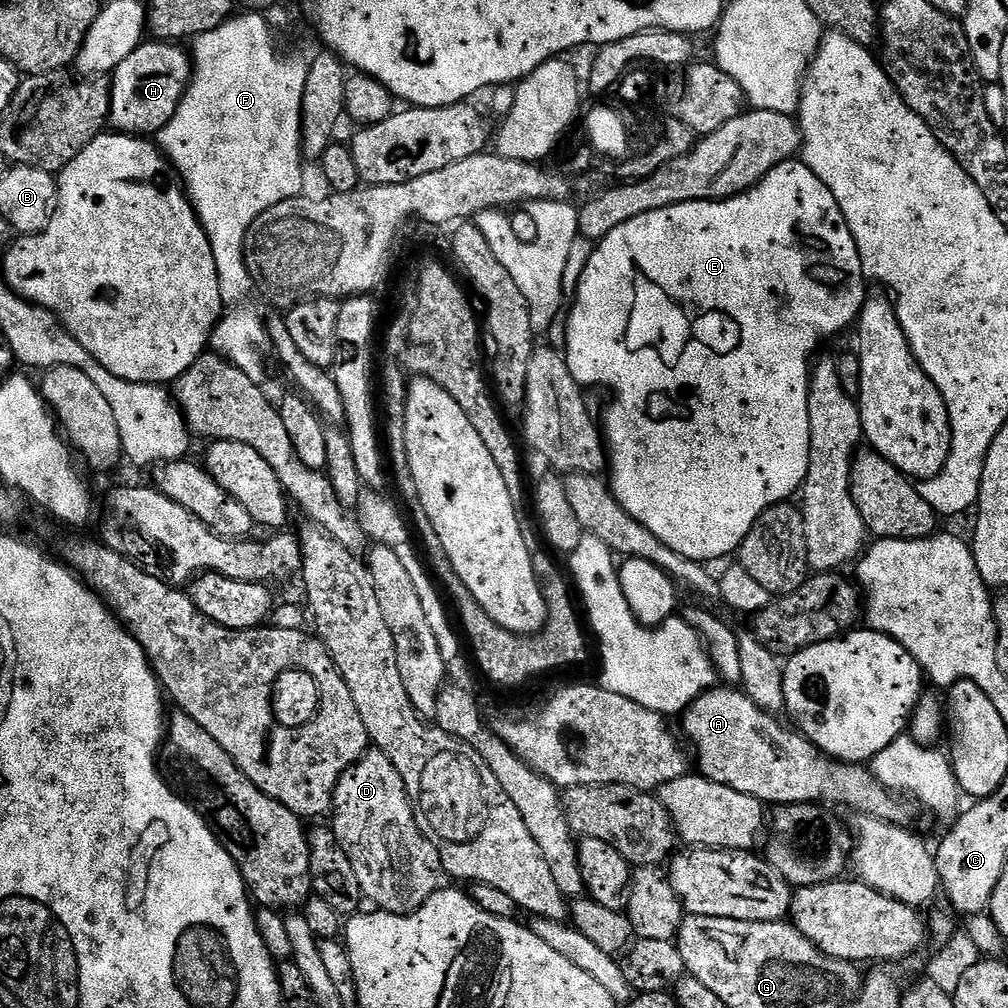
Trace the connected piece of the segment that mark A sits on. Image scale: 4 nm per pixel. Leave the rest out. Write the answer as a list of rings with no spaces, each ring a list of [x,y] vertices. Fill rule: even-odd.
[[[717,686],[710,692],[703,692],[703,694],[692,703],[692,707],[687,709],[683,713],[682,719],[684,719],[684,736],[683,739],[690,745],[692,743],[691,751],[694,753],[694,764],[698,767],[699,775],[710,778],[714,782],[722,782],[722,786],[730,786],[730,790],[738,790],[738,794],[750,794],[754,798],[764,801],[768,806],[779,806],[782,804],[811,804],[813,802],[825,802],[824,800],[830,800],[834,804],[845,804],[848,808],[853,808],[853,813],[860,813],[862,815],[873,816],[876,819],[886,820],[891,824],[903,825],[904,820],[904,808],[899,804],[897,797],[888,789],[882,786],[882,782],[878,782],[878,778],[872,771],[870,771],[864,764],[846,764],[831,756],[825,756],[823,752],[819,752],[814,745],[810,743],[808,739],[800,735],[799,731],[793,730],[791,727],[783,728],[779,724],[777,717],[770,712],[764,712],[752,701],[743,690],[737,690],[732,686]]]

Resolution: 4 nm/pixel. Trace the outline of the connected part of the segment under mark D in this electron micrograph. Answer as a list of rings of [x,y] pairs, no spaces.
[[[379,750],[365,752],[341,774],[332,799],[330,827],[342,850],[346,850],[346,858],[350,858],[354,874],[358,874],[358,886],[364,892],[364,900],[373,900],[376,903],[373,905],[379,911],[393,912],[399,916],[417,912],[441,887],[440,876],[444,867],[440,852],[420,832],[412,813],[412,803],[408,801],[408,791],[402,782],[402,774],[398,774],[394,762],[390,762],[390,758],[386,758],[386,754]]]

